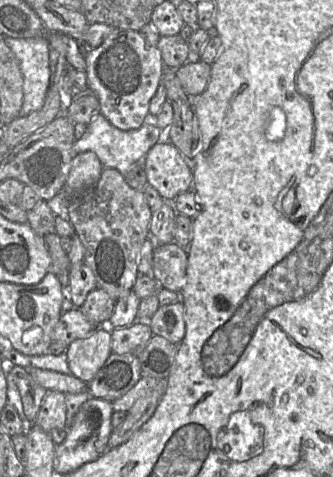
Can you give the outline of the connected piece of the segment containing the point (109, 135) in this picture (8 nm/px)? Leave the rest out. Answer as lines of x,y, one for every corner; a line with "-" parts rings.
101,113
95,115
83,136
73,143
73,156
86,151
93,151
99,158
104,168
117,169
123,176
127,174
130,167
142,161
148,151
154,146
160,137
160,128
157,127
153,118
149,118
141,127
133,130
120,130
113,126

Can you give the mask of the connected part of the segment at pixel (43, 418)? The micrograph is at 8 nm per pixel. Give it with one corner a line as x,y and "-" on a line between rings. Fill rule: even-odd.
47,390
33,424
50,433
56,428
67,429
65,394

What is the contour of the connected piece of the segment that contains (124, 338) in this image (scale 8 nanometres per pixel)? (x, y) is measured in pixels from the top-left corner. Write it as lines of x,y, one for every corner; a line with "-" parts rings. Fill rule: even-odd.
137,321
130,326
111,330
111,351
116,354
138,356
153,335
148,321

